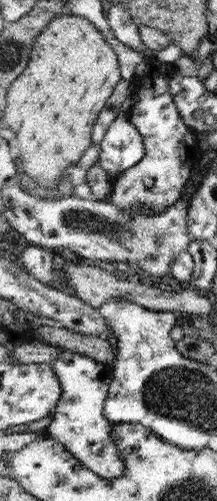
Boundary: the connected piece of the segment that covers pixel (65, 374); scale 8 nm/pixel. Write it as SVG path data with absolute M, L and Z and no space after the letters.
M66 349L53 365L64 385L64 397L57 405L49 428L44 431L55 435L97 474L111 480L122 477L127 465L121 449L114 441L116 423L105 414L114 379L112 366L89 355Z

